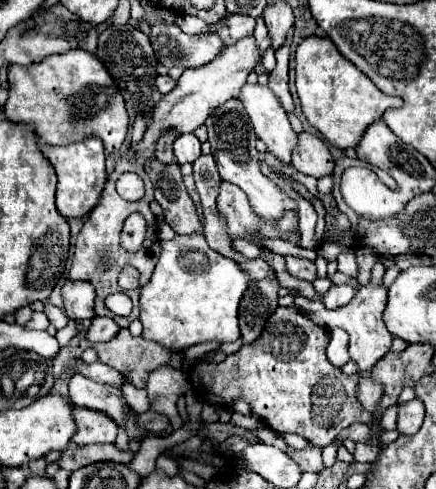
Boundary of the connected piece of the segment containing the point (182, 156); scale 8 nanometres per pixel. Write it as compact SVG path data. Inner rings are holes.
M193 133L177 137L173 147L175 147L175 159L179 165L181 163L193 163L195 159L201 157L201 141Z

